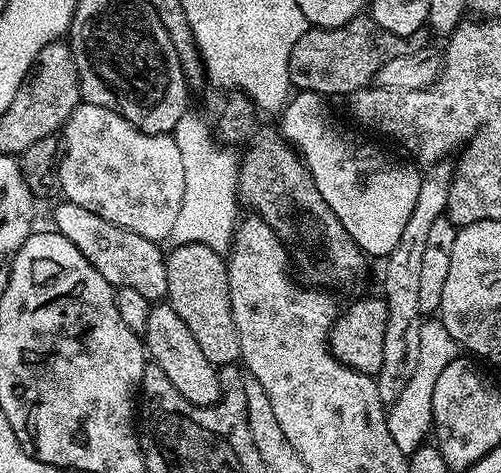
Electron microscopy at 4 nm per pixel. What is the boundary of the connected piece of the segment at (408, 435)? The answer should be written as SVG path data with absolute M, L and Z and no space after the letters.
M424 320L423 326L421 327L421 355L417 355L417 371L413 371L413 379L409 379L409 383L405 386L405 391L401 391L401 395L387 409L389 435L393 435L393 443L397 443L397 447L401 447L401 451L405 454L410 455L414 453L420 445L428 440L429 434L432 432L433 386L437 383L437 375L441 375L441 371L445 371L445 367L449 367L449 363L456 360L457 353L455 351L457 351L457 344L443 325L442 320Z

